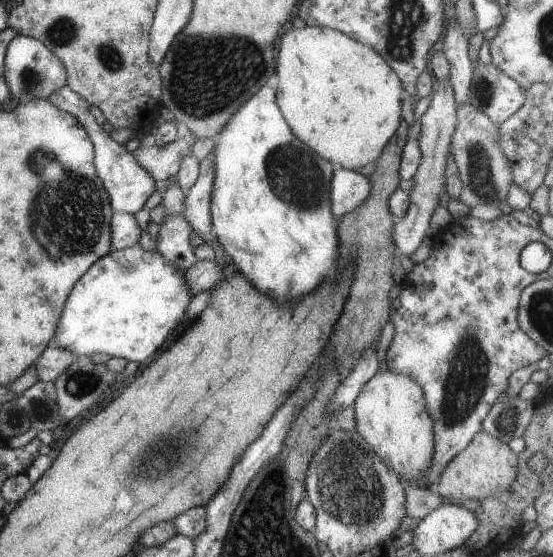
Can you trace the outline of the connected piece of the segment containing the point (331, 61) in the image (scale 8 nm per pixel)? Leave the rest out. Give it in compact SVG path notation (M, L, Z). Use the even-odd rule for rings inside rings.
M302 24L287 30L278 42L274 64L278 78L275 102L294 136L336 168L354 170L376 160L401 120L403 88L395 72L371 46L333 29Z

